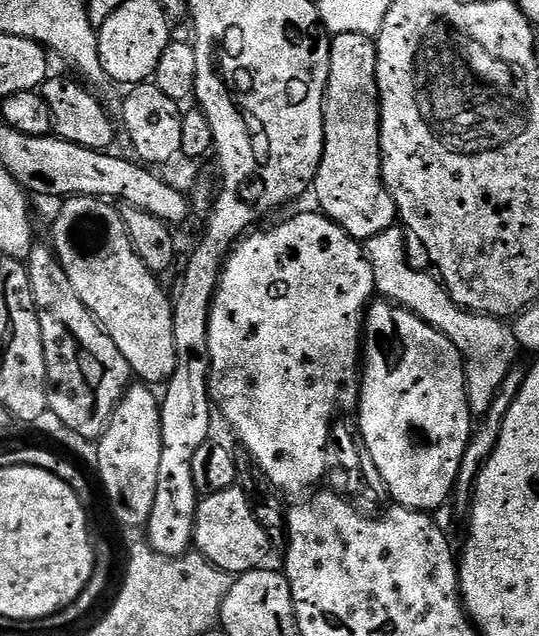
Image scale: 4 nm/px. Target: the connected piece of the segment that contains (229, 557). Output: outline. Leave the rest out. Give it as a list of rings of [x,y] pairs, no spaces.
[[[236,487],[217,491],[217,495],[202,498],[196,507],[194,548],[205,560],[226,573],[238,575],[260,568],[272,548],[271,538],[257,523],[253,515],[251,500]]]

